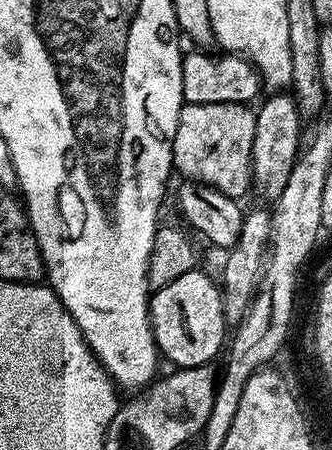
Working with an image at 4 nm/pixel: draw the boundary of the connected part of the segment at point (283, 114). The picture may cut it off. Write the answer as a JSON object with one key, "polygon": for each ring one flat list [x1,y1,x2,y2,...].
{"polygon":[[277,91,269,95,263,105,258,107,254,117,255,136,252,139,253,172,251,183,267,201,277,200,291,177,291,169,297,161,297,154,303,139,303,120,292,94]]}

